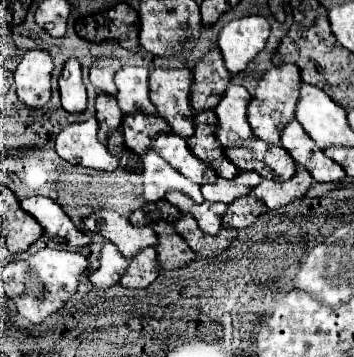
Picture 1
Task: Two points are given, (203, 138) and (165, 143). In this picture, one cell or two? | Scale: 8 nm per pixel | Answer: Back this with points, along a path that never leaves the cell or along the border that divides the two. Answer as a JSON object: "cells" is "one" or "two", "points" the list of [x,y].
{"cells":"two","points":[[187,139],[190,150],[200,160],[202,160],[202,162],[209,164],[216,171],[216,174],[218,174],[219,177]]}

